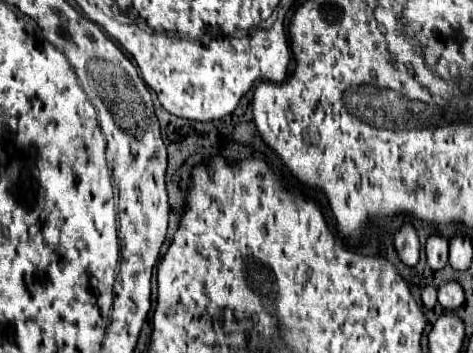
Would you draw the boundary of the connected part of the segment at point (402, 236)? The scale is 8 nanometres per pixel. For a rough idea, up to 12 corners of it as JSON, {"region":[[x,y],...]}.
{"region":[[406,224],[396,232],[394,248],[406,266],[416,266],[420,242]]}

